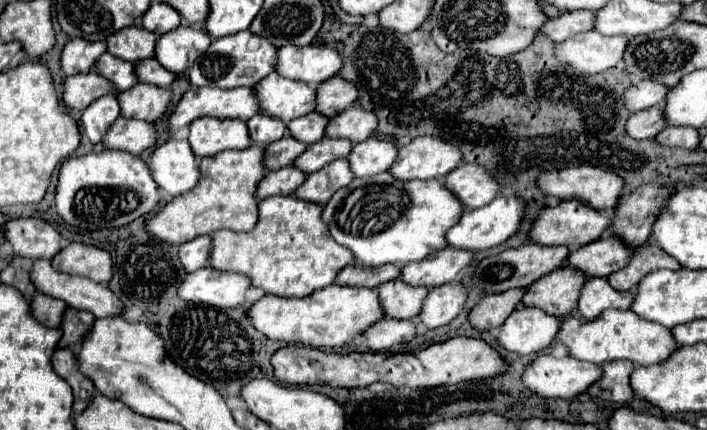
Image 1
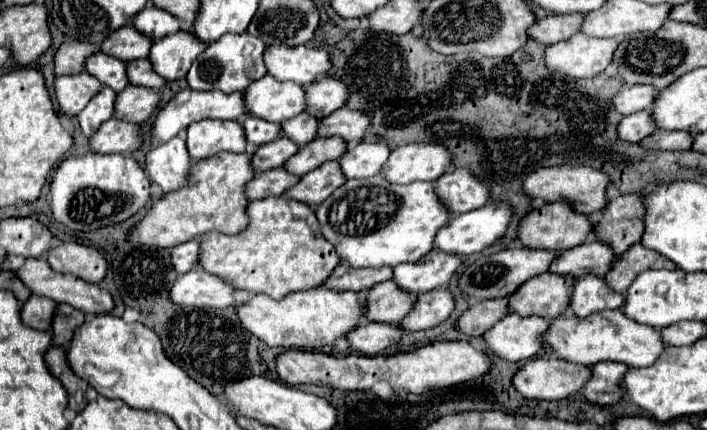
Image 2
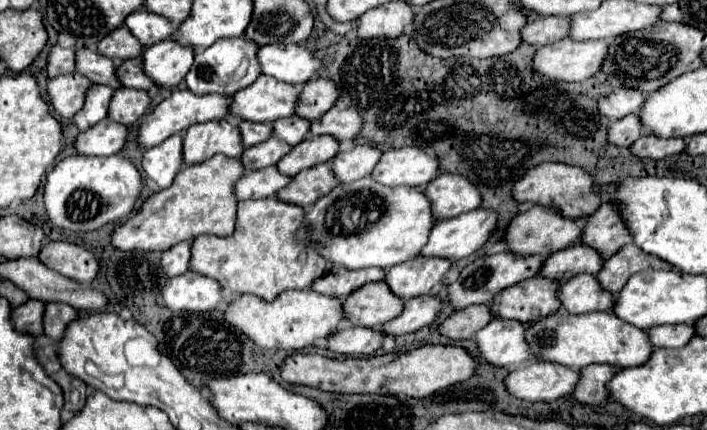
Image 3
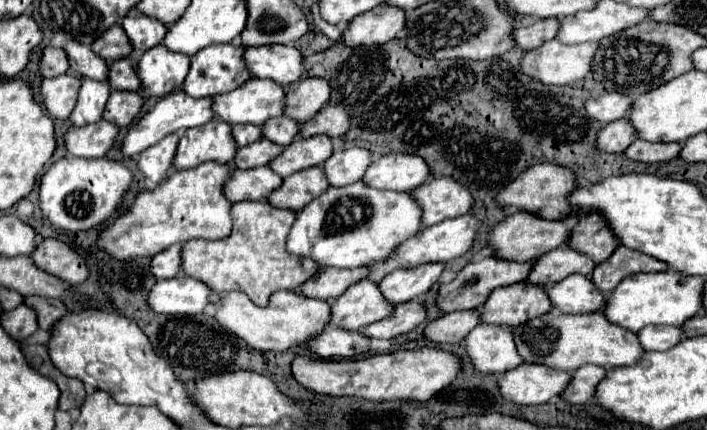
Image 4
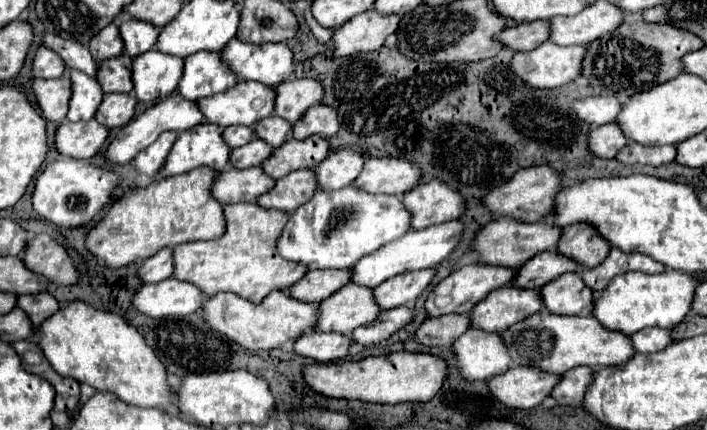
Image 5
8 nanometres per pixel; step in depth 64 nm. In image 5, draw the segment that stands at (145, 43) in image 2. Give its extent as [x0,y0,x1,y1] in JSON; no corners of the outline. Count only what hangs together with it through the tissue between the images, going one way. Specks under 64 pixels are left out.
[90,24,122,60]

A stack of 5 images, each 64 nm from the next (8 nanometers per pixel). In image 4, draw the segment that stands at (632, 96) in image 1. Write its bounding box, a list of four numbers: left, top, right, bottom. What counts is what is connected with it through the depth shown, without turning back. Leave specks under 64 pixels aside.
[584,92,632,124]

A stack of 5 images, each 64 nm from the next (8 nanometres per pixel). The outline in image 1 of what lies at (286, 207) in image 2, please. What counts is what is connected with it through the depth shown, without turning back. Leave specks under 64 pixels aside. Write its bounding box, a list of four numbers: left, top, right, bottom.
[208,196,352,298]

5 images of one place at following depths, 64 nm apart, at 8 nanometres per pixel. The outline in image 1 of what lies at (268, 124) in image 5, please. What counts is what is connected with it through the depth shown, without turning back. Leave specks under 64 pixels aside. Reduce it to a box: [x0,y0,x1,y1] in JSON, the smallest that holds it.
[286,112,328,144]

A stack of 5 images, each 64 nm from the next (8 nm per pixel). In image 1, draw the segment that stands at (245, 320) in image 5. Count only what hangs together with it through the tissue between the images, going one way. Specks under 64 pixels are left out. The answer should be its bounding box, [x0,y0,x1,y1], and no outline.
[246,284,382,348]

